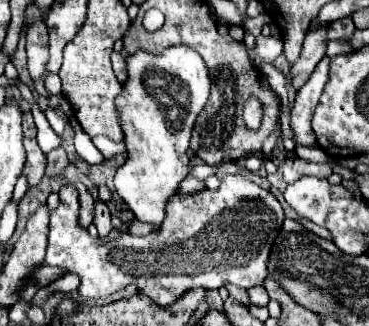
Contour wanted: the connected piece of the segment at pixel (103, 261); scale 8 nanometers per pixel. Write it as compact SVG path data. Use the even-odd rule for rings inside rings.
M241 173L223 177L215 191L175 193L159 235L133 237L123 233L107 243L99 237L91 237L89 231L81 227L79 199L73 185L63 185L59 197L59 207L49 209L49 245L43 265L77 273L81 277L77 293L85 301L105 299L129 285L137 285L151 301L169 307L195 287L219 289L231 283L249 289L259 285L267 277L269 251L285 219L275 195Z

